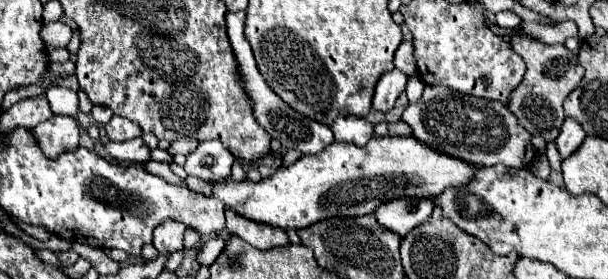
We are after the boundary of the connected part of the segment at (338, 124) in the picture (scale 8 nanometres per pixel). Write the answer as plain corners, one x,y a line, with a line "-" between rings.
355,116
335,118
331,130
337,142
349,142
357,146
365,146
373,138
373,124
369,124
365,118
355,118

